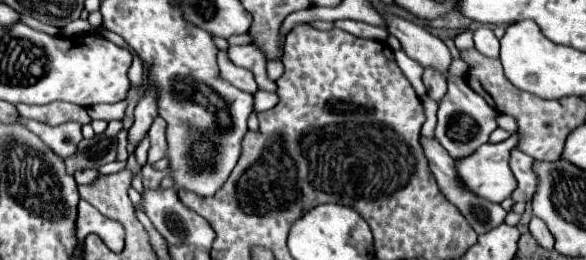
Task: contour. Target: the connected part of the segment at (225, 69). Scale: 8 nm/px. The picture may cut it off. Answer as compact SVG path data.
M219 50L217 62L219 62L221 76L223 76L227 82L231 82L233 86L237 86L237 88L241 88L241 90L245 90L245 92L249 92L249 94L255 94L257 84L255 84L255 76L253 76L251 70L241 68L241 66L235 66L235 64L229 60L229 56L227 56L225 50Z

